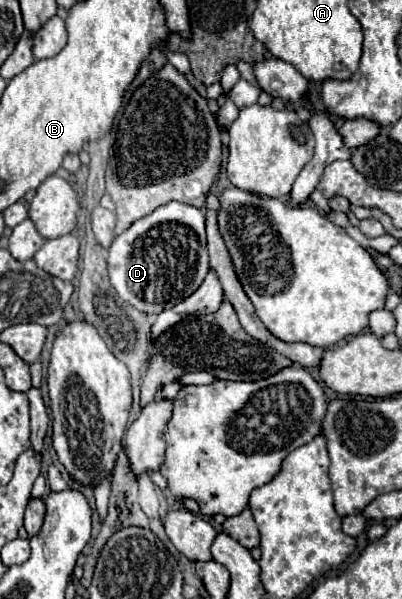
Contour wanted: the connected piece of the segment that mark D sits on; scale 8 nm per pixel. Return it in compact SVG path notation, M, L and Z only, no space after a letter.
M169 202L133 222L109 248L109 280L117 294L141 312L159 314L189 298L209 272L205 212L201 208Z

